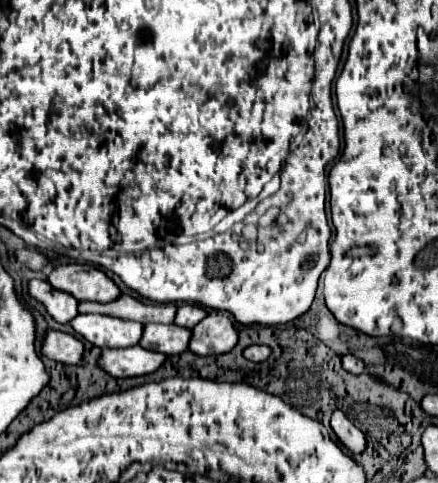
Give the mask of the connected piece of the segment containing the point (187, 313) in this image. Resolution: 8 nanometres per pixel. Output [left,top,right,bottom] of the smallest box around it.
[174,305,208,329]

